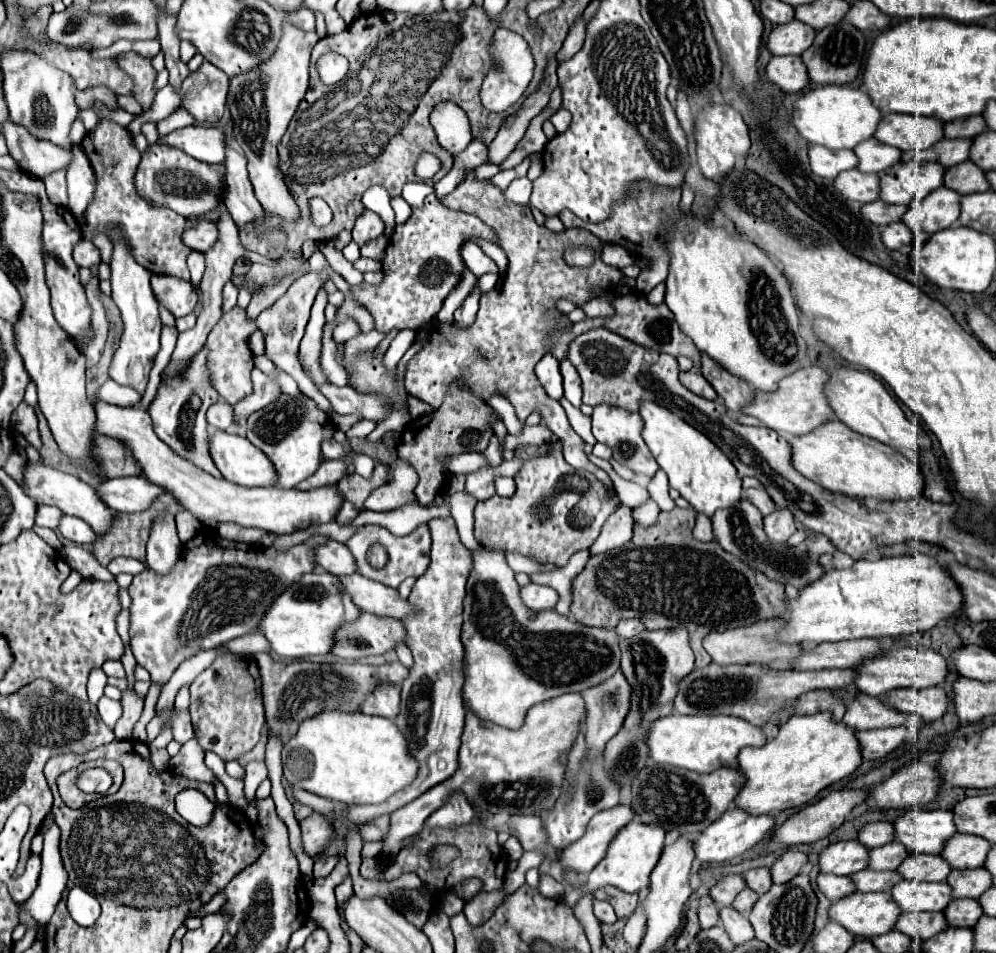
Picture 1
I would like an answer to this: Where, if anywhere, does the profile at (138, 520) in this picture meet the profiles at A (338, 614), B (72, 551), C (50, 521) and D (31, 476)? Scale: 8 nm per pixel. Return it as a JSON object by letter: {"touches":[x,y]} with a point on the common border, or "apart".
{"A":"apart","B":{"touches":[96,558]},"C":"apart","D":{"touches":[108,526]}}

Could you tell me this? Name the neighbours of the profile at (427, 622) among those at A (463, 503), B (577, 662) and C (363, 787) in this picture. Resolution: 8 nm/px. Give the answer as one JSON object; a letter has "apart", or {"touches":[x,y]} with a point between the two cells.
{"A":{"touches":[459,535]},"B":{"touches":[460,634]},"C":{"touches":[403,787]}}

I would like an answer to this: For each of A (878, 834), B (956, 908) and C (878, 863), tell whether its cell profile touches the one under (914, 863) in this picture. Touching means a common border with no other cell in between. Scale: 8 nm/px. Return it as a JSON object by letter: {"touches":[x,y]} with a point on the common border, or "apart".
{"A":"apart","B":"apart","C":{"touches":[902,860]}}

